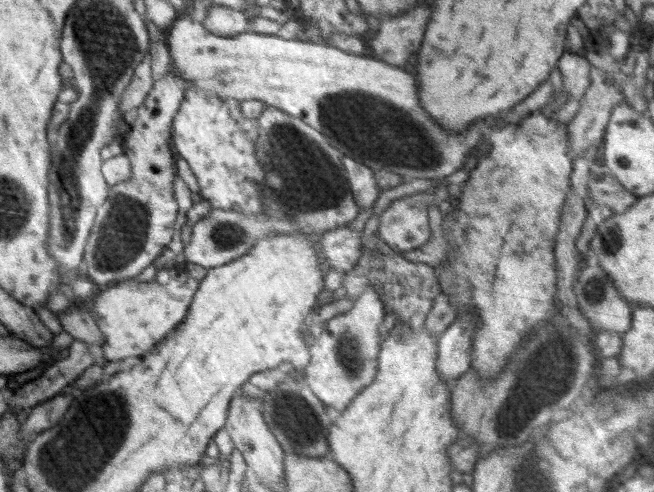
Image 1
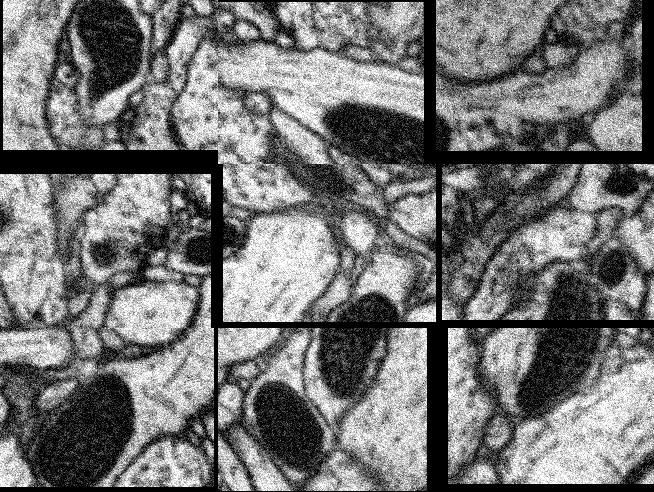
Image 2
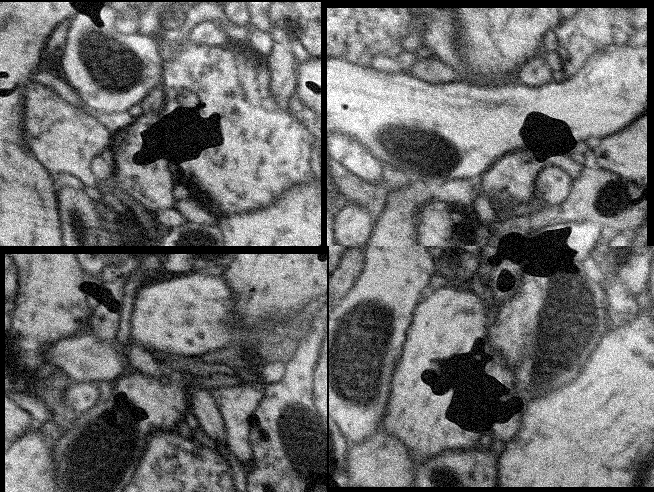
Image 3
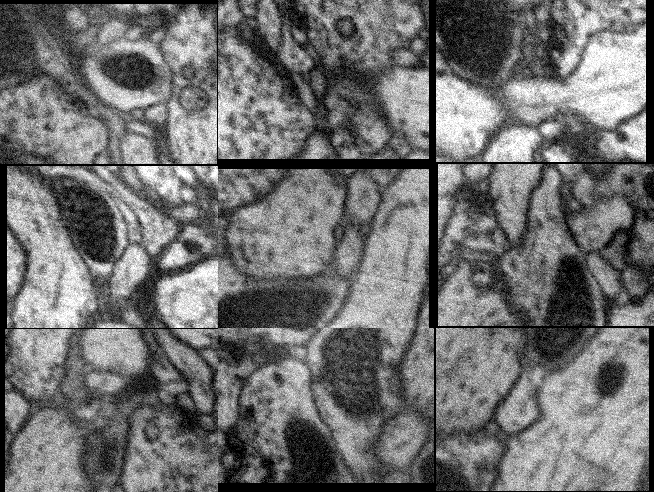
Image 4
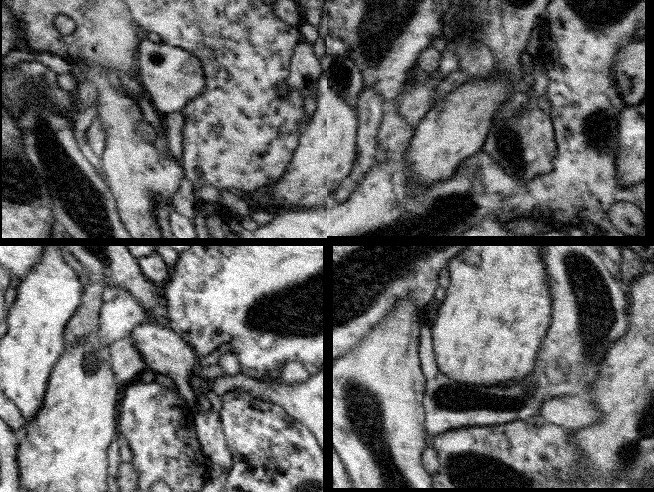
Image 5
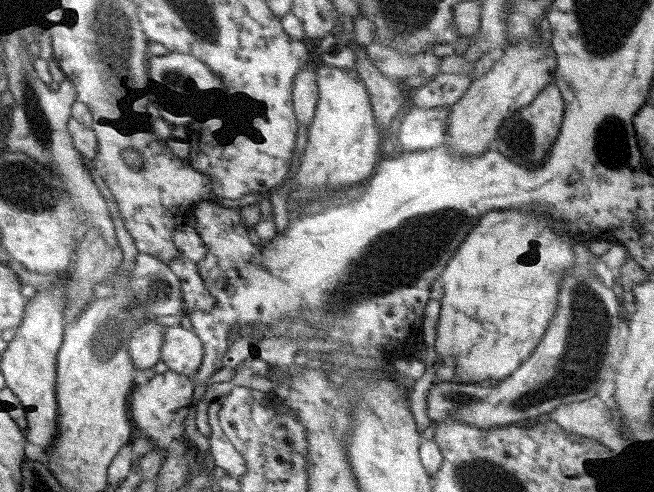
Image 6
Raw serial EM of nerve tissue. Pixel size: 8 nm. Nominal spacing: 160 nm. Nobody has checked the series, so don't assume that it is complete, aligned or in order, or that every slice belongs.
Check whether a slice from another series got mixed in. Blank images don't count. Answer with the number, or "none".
none

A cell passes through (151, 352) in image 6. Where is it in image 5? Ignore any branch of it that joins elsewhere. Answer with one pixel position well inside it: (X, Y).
(126, 361)

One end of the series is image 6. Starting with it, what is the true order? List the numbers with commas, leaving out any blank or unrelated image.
6, 5, 4, 3, 2, 1

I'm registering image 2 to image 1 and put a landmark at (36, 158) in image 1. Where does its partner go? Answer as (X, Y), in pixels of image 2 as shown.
(39, 143)

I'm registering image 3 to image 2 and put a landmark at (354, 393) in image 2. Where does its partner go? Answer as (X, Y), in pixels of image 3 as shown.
(365, 389)

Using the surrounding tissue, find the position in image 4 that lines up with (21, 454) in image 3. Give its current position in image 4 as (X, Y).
(20, 447)

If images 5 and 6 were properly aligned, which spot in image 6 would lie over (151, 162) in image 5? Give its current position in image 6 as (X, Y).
(149, 170)

